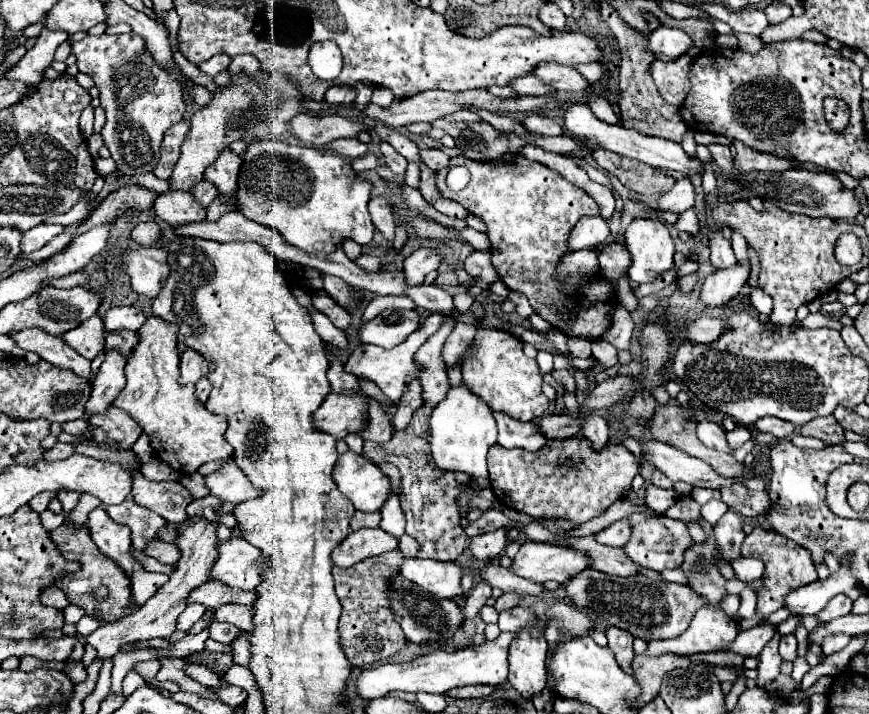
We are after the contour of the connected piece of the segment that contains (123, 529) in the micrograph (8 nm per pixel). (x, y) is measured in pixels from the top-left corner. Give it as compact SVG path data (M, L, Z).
M99 506L93 512L89 512L89 532L93 542L97 544L97 548L109 556L127 576L133 574L133 564L135 558L131 554L133 546L131 546L131 530L123 524L117 524L115 520L111 520L111 516L107 516L107 512Z

